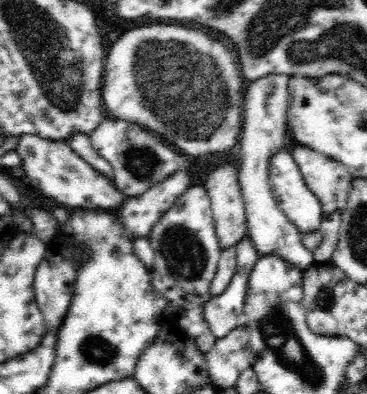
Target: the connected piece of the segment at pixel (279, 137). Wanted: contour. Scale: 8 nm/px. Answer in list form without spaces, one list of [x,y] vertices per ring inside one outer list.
[[[269,74],[246,83],[242,103],[243,128],[240,133],[238,182],[246,211],[247,234],[259,255],[277,254],[283,260],[305,270],[316,263],[313,253],[302,246],[300,231],[274,200],[269,178],[270,157],[289,146],[286,137],[286,109],[289,103],[287,74]]]

